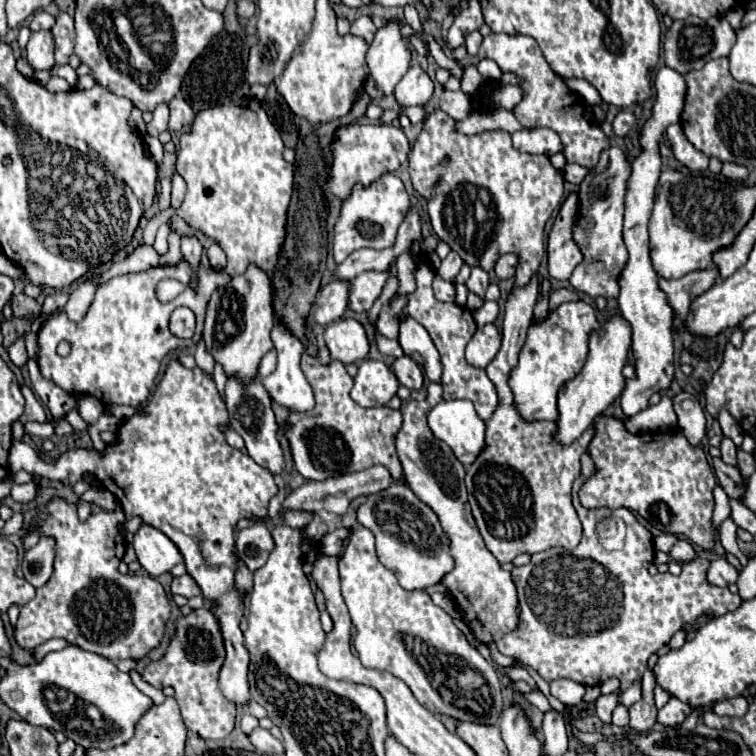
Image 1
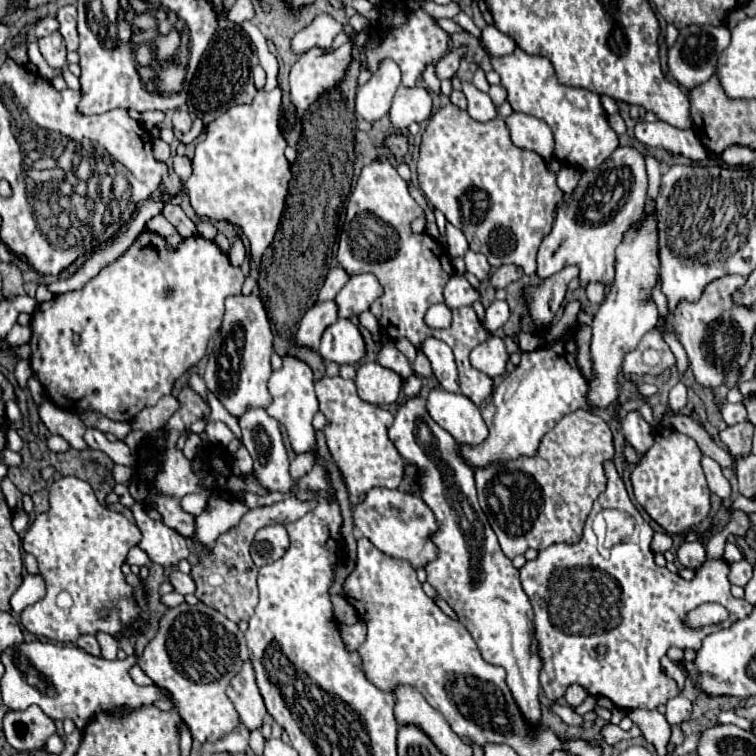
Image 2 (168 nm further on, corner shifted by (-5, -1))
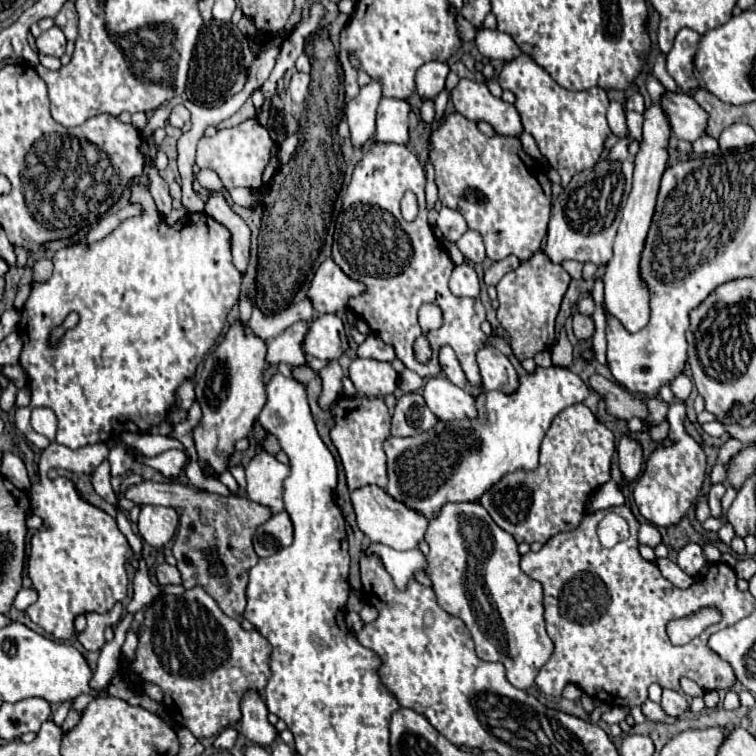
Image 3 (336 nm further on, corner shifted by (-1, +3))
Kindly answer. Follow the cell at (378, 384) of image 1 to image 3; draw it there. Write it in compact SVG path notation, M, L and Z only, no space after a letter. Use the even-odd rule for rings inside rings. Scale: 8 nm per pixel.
M357 358L349 366L349 378L359 394L369 398L381 398L393 394L397 388L397 372L389 362Z

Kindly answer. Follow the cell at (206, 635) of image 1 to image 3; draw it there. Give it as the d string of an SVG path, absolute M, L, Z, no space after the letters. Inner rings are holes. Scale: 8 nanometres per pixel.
M191 588L181 596L161 594L145 612L145 620L139 628L139 646L133 666L129 666L129 680L149 680L161 686L167 712L179 726L191 730L195 738L217 736L227 726L235 726L241 718L239 700L249 688L263 692L269 678L269 642L257 630L243 630L241 624L217 606L217 602L201 588Z

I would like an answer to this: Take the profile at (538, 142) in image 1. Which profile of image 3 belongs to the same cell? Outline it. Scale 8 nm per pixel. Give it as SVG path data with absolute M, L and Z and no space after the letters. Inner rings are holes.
M463 78L451 90L451 100L459 114L465 114L465 118L473 122L489 122L499 136L521 136L523 132L523 122L517 108L491 96L485 84Z

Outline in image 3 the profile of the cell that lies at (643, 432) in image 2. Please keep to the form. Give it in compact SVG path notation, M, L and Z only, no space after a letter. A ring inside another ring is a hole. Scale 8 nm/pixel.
M623 434L619 440L619 446L617 446L617 452L619 452L619 466L623 472L623 482L621 482L621 486L623 486L637 478L637 474L641 470L641 462L643 462L643 448L635 436Z

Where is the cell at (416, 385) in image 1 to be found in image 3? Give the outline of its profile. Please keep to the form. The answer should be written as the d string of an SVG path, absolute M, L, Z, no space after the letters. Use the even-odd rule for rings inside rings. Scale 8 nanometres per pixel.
M367 336L367 340L357 348L357 356L359 358L373 358L373 360L381 360L381 362L393 362L395 360L395 348L385 344L381 338L377 336Z

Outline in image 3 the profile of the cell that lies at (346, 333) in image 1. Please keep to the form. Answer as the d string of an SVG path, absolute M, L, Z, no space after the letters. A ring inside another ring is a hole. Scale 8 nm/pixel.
M323 314L313 318L303 342L307 356L315 356L319 360L337 360L347 352L347 348L349 340L345 334L345 324L337 314Z

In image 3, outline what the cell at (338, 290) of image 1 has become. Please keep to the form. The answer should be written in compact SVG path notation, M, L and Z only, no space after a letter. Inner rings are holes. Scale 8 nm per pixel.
M297 322L289 326L283 334L275 336L267 342L267 362L269 364L289 364L289 366L301 366L307 362L307 356L303 352L303 340L309 332L309 322Z

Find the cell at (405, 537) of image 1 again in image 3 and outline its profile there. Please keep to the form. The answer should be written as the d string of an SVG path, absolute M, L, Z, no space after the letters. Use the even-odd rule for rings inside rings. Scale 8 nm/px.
M363 486L355 492L351 492L351 504L357 516L357 526L359 530L371 540L371 542L379 542L385 546L391 546L395 550L413 550L419 546L419 542L425 536L427 530L427 518L409 508L407 504L395 500L393 496L389 496L385 490L381 490L379 486Z

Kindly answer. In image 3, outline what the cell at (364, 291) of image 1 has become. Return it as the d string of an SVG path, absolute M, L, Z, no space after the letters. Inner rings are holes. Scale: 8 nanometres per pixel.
M327 258L311 280L307 296L311 298L315 312L337 312L347 308L347 302L365 292L365 284L349 278L331 258Z

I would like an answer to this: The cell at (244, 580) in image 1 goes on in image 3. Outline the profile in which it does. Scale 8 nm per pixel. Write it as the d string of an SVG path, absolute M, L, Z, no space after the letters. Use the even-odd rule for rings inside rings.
M141 482L137 486L131 486L125 496L135 504L179 506L183 510L177 540L173 544L177 568L181 572L181 578L185 578L183 588L201 586L229 618L241 618L245 612L245 588L249 582L249 568L255 566L259 560L253 550L253 534L259 524L265 524L273 516L271 508L243 496L219 496L195 490L195 486L169 482ZM215 562L221 562L225 566L225 576L213 576L209 572L211 564Z

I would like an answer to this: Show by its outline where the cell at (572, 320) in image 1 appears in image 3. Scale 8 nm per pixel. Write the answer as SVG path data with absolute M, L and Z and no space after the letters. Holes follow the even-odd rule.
M537 366L533 374L519 376L519 388L511 394L501 390L485 392L485 410L487 420L475 428L455 428L457 422L437 422L433 430L425 434L417 434L413 438L393 438L385 440L385 454L387 454L387 472L389 472L389 486L387 492L405 502L409 508L419 510L425 518L433 518L437 510L445 502L461 502L461 500L479 500L479 496L497 482L497 478L505 476L507 472L525 468L533 470L539 460L539 446L541 440L551 426L553 418L567 406L583 402L589 396L587 384L573 374L569 368Z

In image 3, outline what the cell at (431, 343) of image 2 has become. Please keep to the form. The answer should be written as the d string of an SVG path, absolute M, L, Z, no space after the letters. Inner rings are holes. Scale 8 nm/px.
M441 346L441 350L439 350L439 364L441 364L441 370L447 374L447 378L455 384L455 386L459 386L459 388L463 388L467 382L465 382L465 374L463 374L463 370L461 370L461 366L459 366L459 362L457 362L457 356L455 356L455 352L451 350L451 346Z

